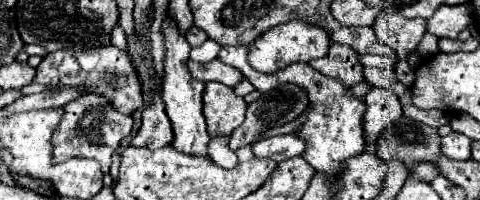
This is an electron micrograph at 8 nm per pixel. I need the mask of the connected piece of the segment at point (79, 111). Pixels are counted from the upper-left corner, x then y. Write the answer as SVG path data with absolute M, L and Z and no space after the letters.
M85 94L77 100L71 100L63 106L63 118L59 126L53 132L53 164L61 164L67 158L93 158L99 162L101 172L107 174L111 168L111 158L117 152L119 144L123 138L131 134L133 128L133 118L123 116L107 104L107 100L95 96L95 94Z

